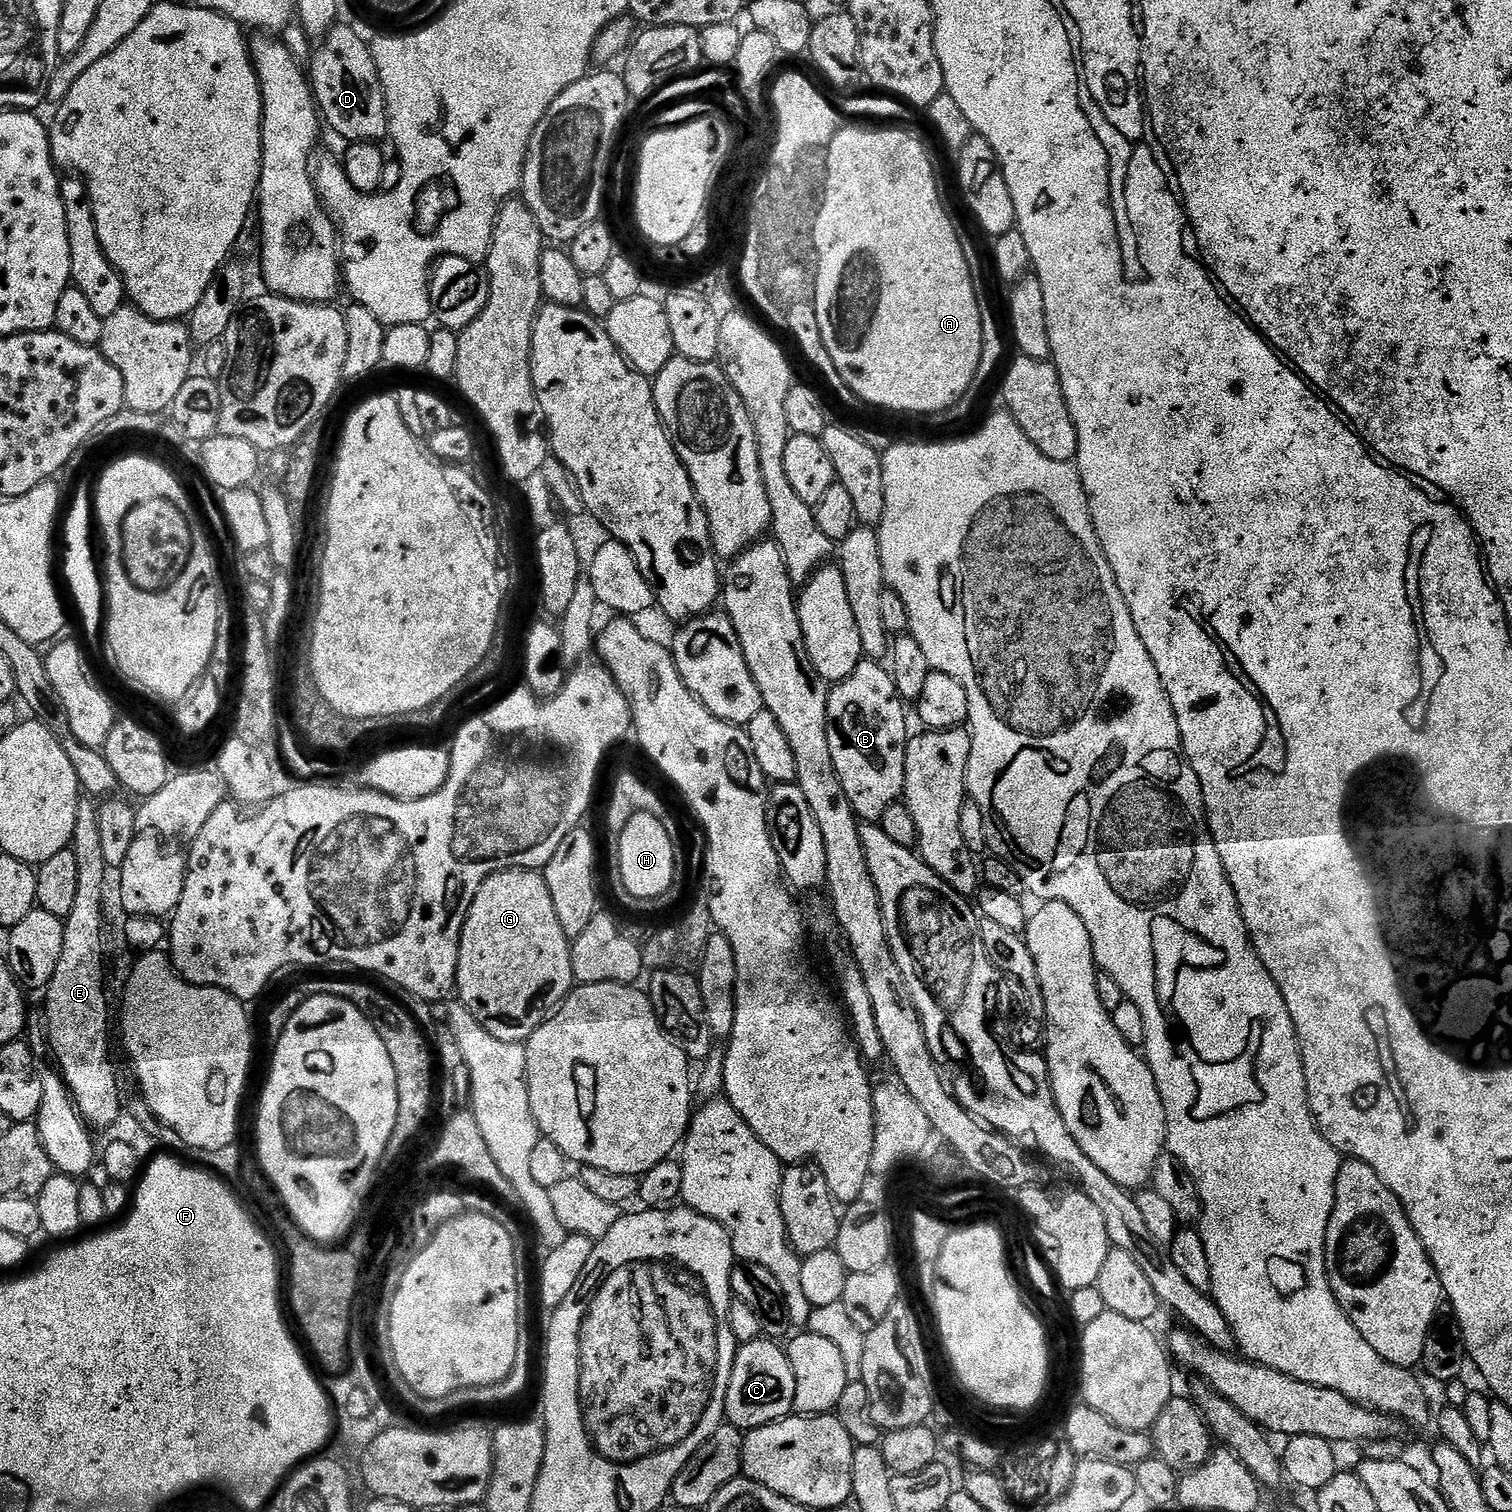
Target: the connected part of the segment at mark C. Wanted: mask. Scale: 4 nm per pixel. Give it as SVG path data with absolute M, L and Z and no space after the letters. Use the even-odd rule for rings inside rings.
M761 1338L737 1347L734 1366L730 1374L730 1386L724 1403L727 1423L741 1430L761 1428L775 1420L793 1415L794 1370L788 1361L788 1353L775 1339Z

